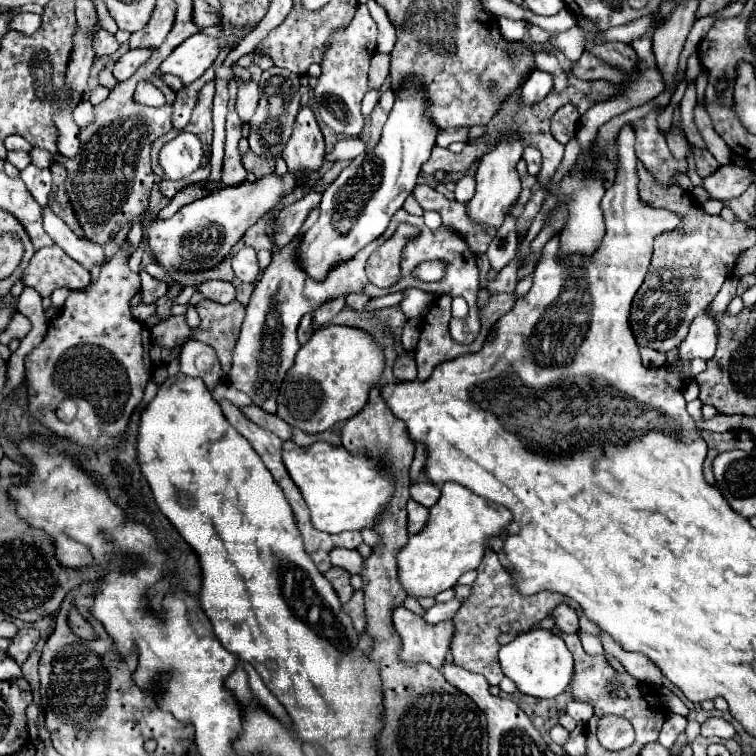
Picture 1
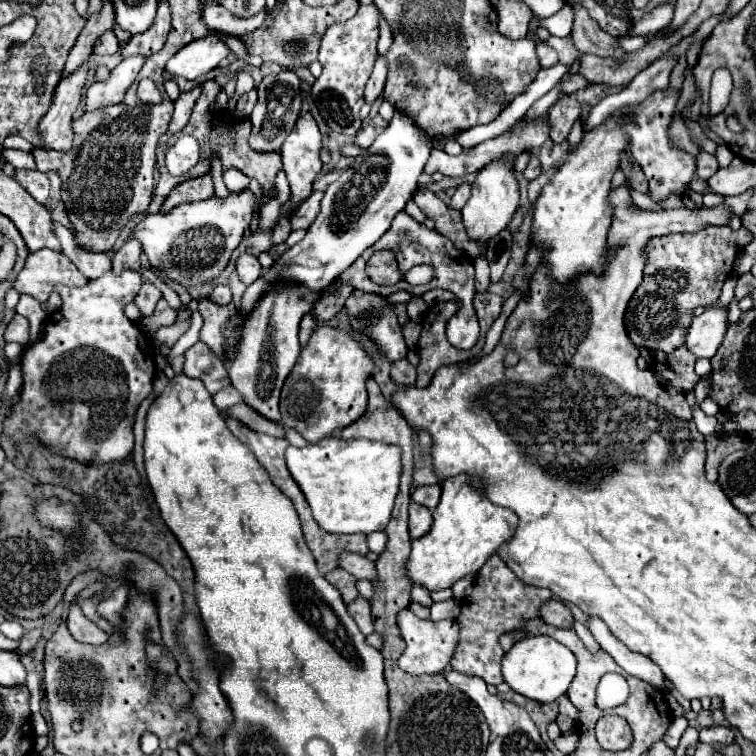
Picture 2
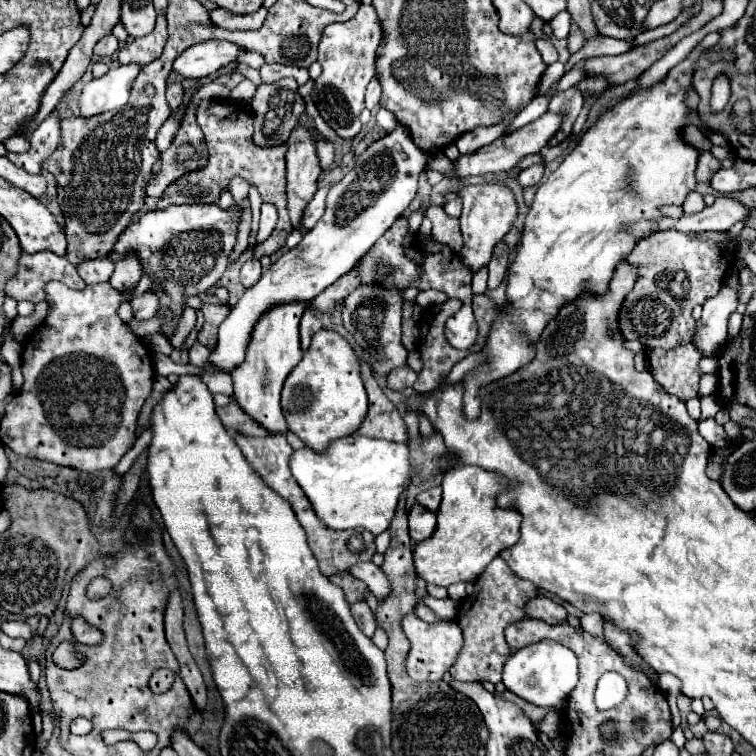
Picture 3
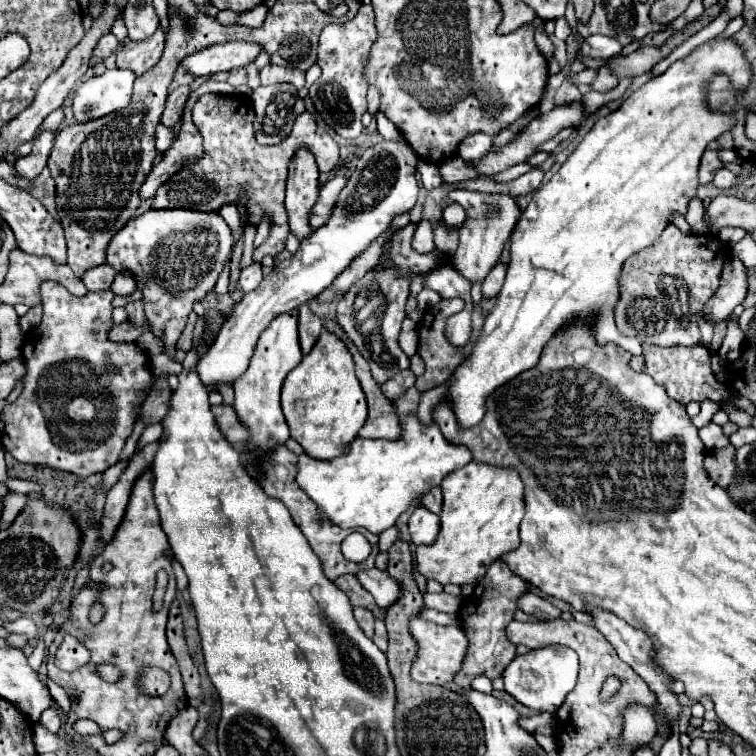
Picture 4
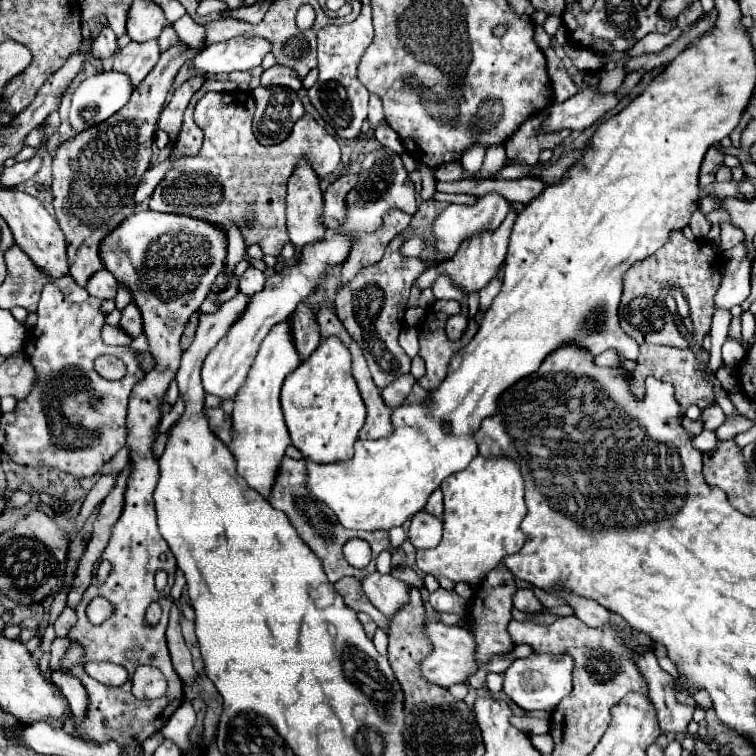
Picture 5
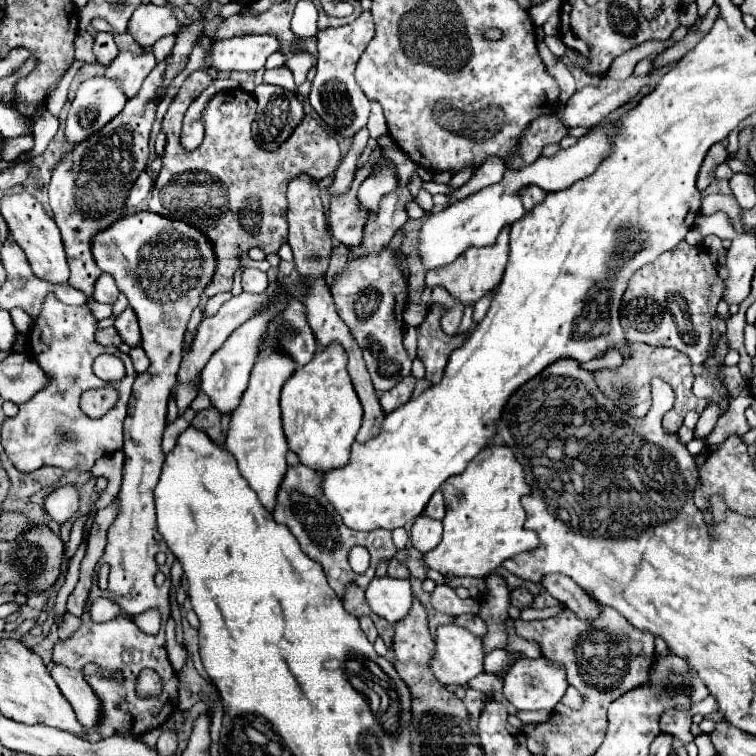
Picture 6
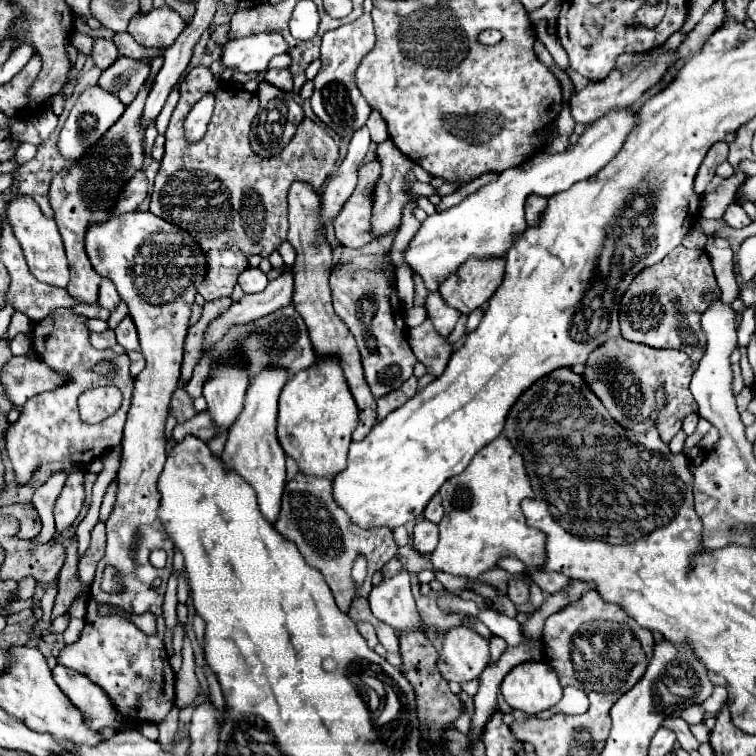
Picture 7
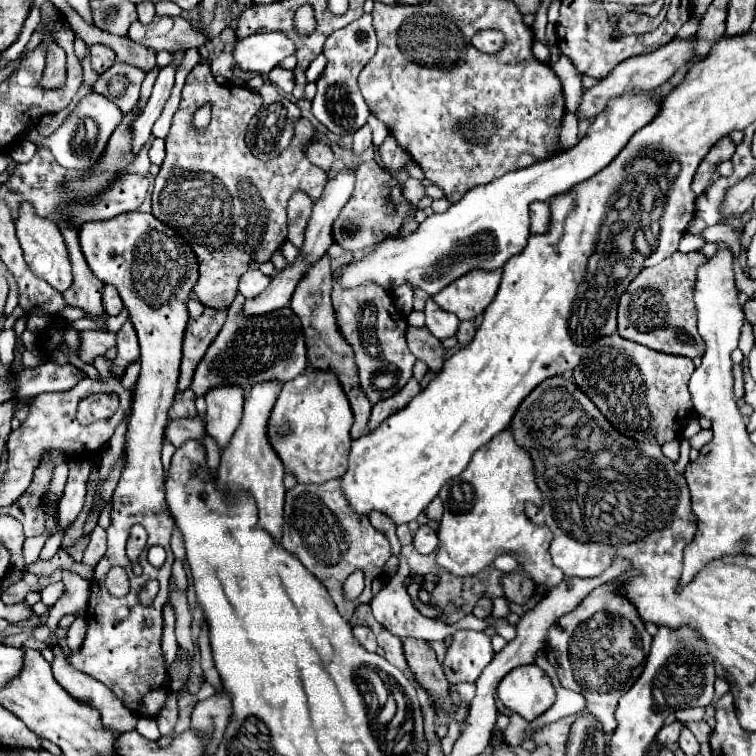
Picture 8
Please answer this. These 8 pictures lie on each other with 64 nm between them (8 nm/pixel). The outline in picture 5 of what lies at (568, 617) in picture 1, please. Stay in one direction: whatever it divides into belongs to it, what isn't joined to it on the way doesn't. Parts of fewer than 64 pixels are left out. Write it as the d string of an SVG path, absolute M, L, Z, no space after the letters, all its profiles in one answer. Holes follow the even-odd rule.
M518 590L514 594L514 608L522 610L522 612L532 612L532 614L546 612L544 606L542 606L542 602L530 590Z

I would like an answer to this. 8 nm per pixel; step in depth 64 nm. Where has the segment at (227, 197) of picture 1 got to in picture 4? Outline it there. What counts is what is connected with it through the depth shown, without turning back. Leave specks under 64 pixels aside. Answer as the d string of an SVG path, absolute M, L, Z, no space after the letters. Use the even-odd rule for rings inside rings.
M186 208L148 210L130 220L108 244L106 262L114 270L134 272L146 304L146 322L166 344L170 358L174 358L174 344L186 326L192 304L214 288L232 244L232 230L220 212L194 212Z

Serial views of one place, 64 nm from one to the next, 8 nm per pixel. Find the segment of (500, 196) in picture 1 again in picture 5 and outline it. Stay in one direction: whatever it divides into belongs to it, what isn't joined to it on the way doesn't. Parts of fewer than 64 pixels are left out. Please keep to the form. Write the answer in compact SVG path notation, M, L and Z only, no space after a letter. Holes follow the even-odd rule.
M436 192L434 198L446 200L446 202L456 202L456 204L466 204L466 206L472 206L472 204L478 202L478 198L472 196L472 194L440 194L440 192ZM510 208L508 216L500 224L500 228L496 228L496 232L478 232L476 236L470 236L468 240L464 240L464 244L460 244L460 248L458 248L458 252L456 252L456 256L452 260L446 260L446 262L442 262L436 268L426 270L416 280L416 286L420 290L430 288L438 274L448 274L452 278L452 282L458 284L460 288L464 288L466 292L474 292L474 290L480 290L482 286L486 286L498 274L500 264L506 258L506 248L508 248L508 240L510 240L510 232L512 232L512 224L514 224L516 216L518 216L518 210L516 208Z

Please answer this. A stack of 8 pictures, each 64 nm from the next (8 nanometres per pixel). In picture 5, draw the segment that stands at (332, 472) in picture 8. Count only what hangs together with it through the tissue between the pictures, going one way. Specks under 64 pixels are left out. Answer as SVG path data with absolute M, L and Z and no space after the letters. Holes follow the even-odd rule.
M328 336L308 360L288 374L280 402L292 444L302 450L304 460L326 464L352 456L352 446L366 420L366 408L364 400L360 400L356 380L352 380L350 352L340 340Z

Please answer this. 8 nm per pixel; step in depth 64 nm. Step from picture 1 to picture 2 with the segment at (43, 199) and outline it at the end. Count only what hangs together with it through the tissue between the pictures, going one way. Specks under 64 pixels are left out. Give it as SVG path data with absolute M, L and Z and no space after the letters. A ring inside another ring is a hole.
M16 170L14 178L30 192L30 196L40 202L46 204L48 202L48 192L50 192L50 180L46 174L38 172L38 170Z

